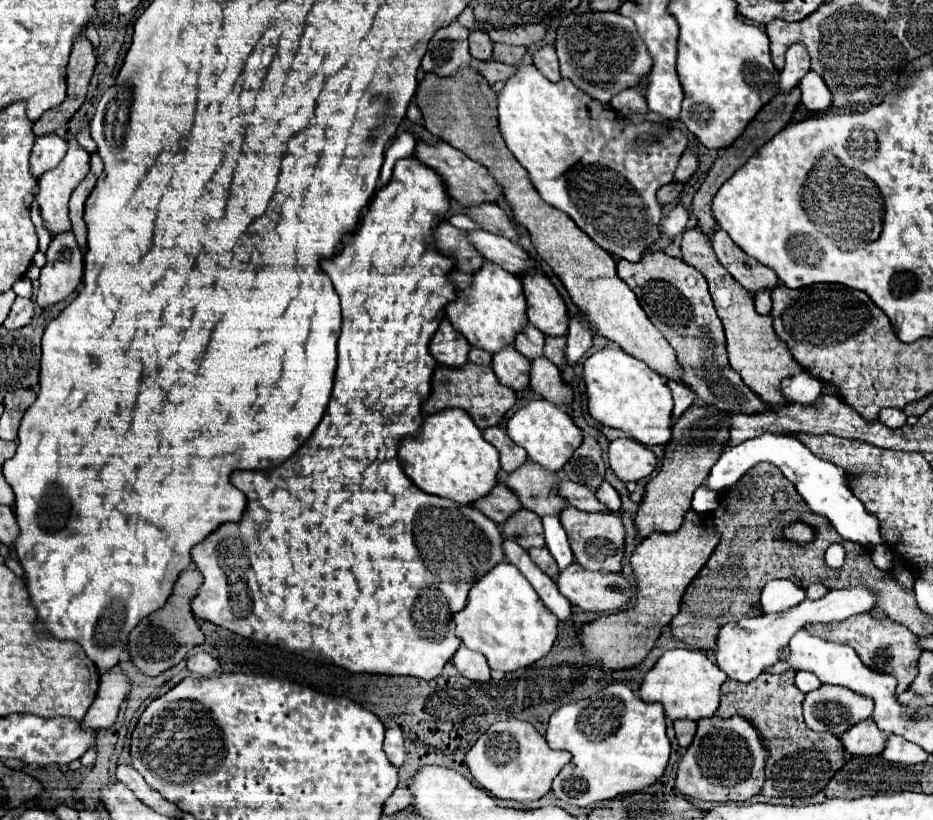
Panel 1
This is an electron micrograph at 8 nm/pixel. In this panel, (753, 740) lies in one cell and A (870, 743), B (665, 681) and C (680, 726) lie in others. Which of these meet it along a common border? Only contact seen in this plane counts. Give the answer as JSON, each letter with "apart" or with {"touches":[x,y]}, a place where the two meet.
{"A":"apart","B":{"touches":[705,718]},"C":{"touches":[694,735]}}

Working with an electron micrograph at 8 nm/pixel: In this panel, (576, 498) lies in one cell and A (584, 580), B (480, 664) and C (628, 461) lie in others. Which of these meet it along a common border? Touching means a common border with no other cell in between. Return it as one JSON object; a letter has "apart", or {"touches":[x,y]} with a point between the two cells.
{"A":"apart","B":"apart","C":"apart"}

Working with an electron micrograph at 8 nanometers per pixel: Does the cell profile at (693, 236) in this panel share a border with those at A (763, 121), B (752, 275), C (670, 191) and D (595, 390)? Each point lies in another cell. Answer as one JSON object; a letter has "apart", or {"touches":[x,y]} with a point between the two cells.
{"A":{"touches":[702,231]},"B":{"touches":[726,269]},"C":"apart","D":"apart"}

